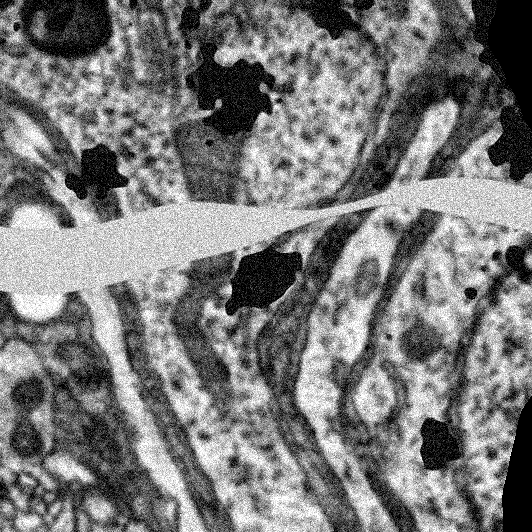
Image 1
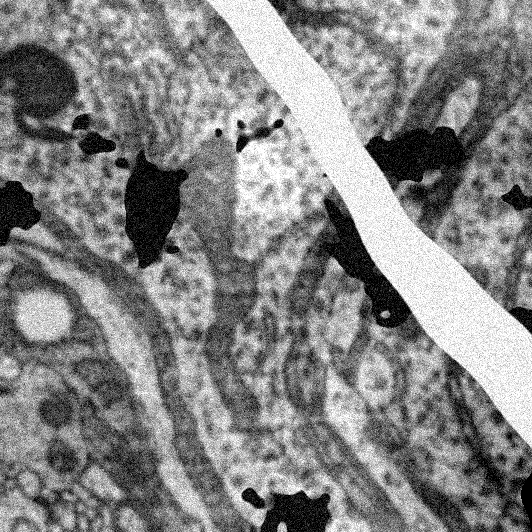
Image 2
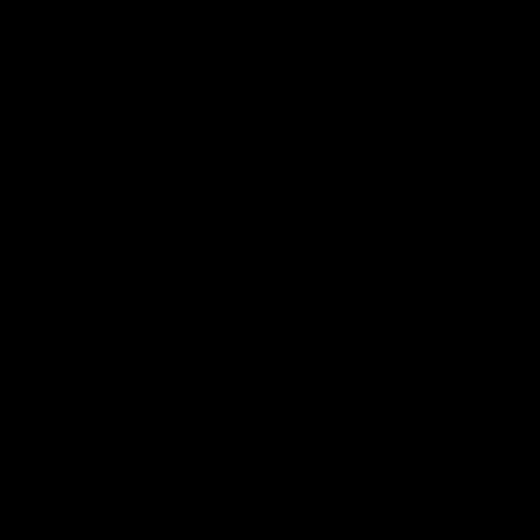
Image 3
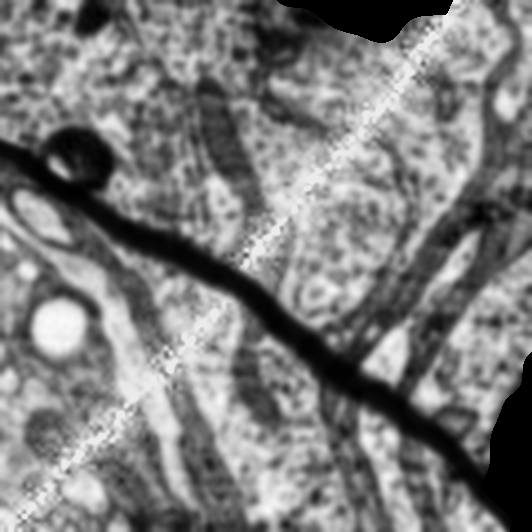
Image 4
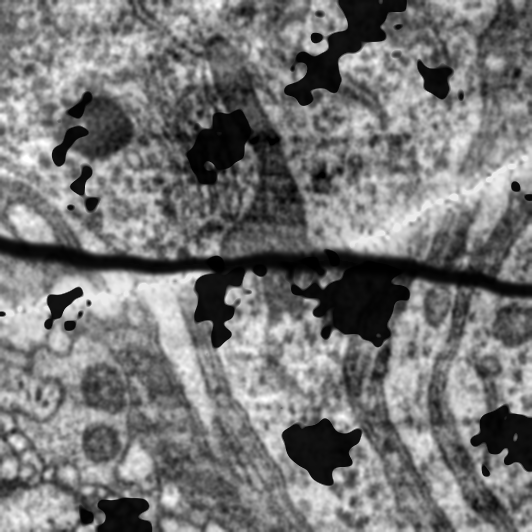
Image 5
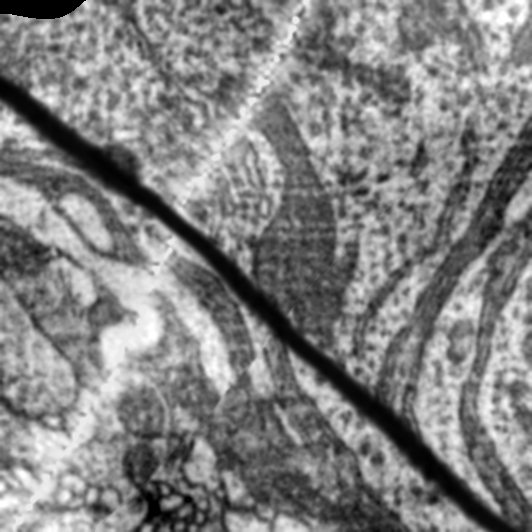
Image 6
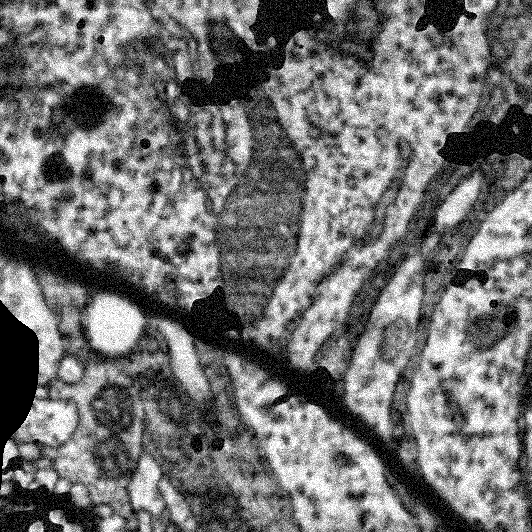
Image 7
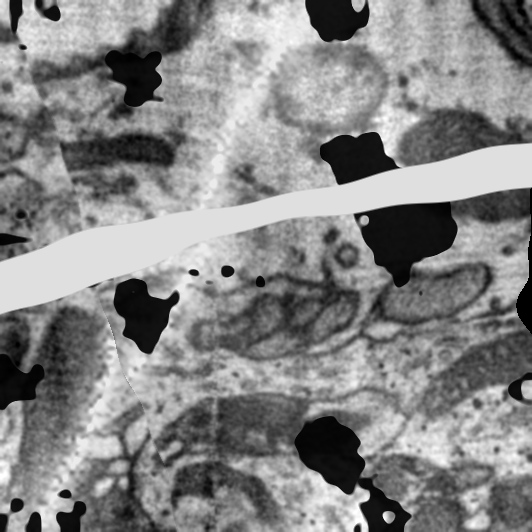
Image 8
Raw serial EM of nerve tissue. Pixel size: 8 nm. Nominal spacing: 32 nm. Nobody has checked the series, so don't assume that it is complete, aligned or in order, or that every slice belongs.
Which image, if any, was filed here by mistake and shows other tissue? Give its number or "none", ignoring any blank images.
8

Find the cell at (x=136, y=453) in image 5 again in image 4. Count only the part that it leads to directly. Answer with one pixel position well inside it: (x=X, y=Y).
(x=87, y=490)

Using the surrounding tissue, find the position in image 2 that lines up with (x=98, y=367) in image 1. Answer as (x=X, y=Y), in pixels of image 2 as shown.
(x=118, y=383)

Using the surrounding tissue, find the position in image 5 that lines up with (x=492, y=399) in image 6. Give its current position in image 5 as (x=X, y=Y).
(x=463, y=374)

